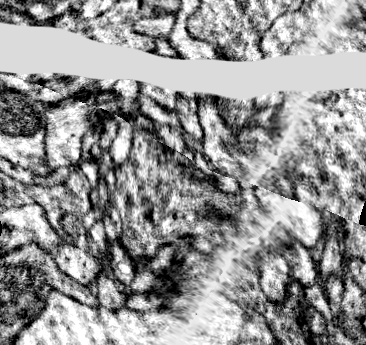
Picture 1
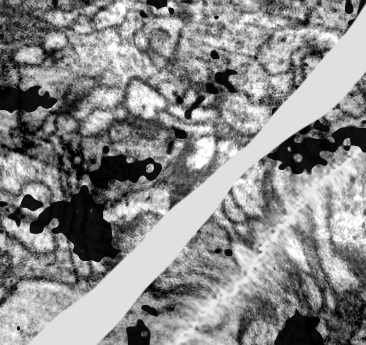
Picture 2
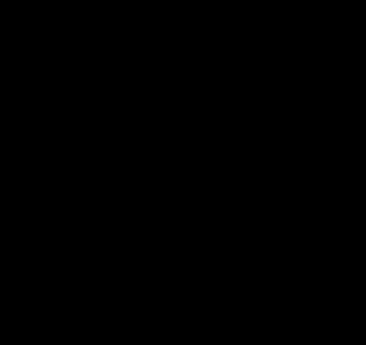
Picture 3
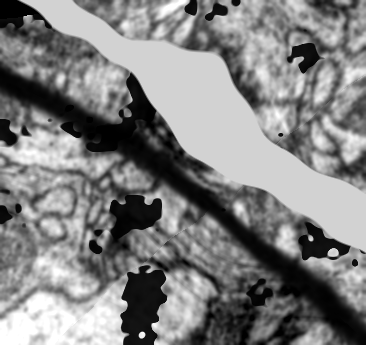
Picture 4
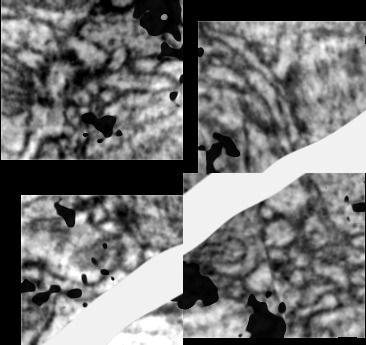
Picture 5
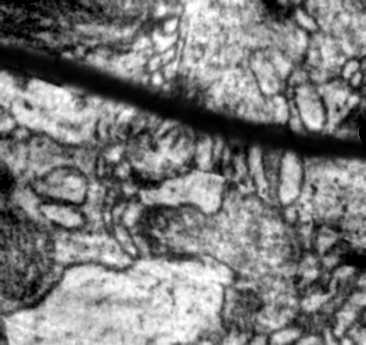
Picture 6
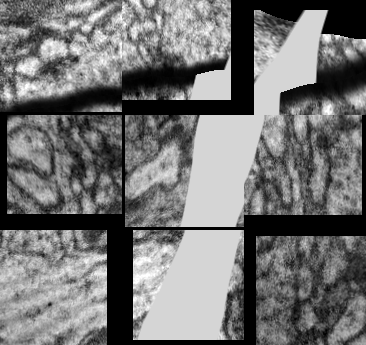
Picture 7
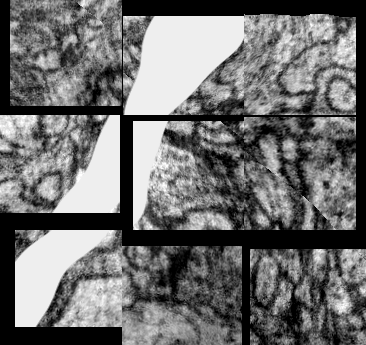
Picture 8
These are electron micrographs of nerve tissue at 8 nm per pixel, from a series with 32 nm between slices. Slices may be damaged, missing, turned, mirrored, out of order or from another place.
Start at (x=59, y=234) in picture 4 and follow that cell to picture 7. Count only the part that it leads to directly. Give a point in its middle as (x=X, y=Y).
(x=47, y=195)

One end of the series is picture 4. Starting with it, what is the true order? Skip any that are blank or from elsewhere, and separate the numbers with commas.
4, 6, 7, 2, 8, 1, 5

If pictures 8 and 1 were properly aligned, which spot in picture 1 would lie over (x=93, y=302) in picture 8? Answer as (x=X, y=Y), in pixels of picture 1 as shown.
(x=65, y=317)

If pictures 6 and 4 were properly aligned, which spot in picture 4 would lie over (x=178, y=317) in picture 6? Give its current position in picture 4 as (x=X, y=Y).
(x=164, y=332)

